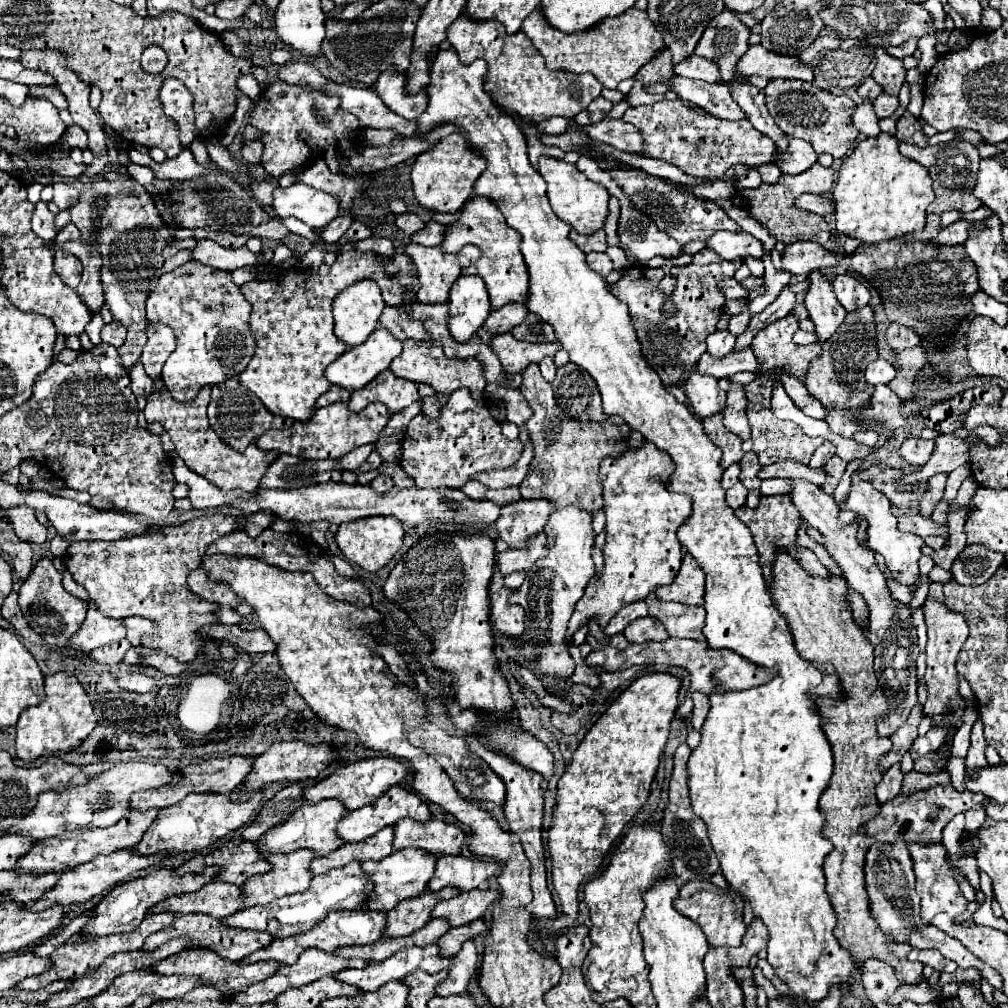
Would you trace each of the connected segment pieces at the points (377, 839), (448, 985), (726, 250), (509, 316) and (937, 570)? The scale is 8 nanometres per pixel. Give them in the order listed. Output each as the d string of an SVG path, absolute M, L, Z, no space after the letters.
M386 825L382 833L374 833L374 837L368 837L366 841L358 841L358 845L342 845L340 849L328 853L326 857L316 857L310 865L310 871L314 875L322 875L334 867L344 867L350 861L368 861L368 859L380 861L394 851L392 839L394 827Z
M472 941L462 943L460 953L454 959L454 965L448 967L448 977L438 985L436 993L442 997L448 995L466 995L472 975L478 967L478 951Z
M718 231L710 239L706 239L706 247L714 249L714 253L718 253L718 257L722 259L736 259L736 257L744 259L748 255L752 257L764 255L762 243L744 231L738 231L738 233Z
M508 303L496 311L492 311L488 315L488 319L484 321L484 327L488 329L488 333L498 335L498 333L506 333L512 331L516 325L520 325L522 321L526 321L528 317L528 309L524 303Z
M932 567L932 571L930 571L928 577L930 577L930 581L938 581L938 583L950 583L950 581L954 581L952 573L946 571L946 569L942 569L942 567Z

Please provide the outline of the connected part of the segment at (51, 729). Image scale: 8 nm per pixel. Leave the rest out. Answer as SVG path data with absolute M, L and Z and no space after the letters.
M58 671L46 675L44 685L46 685L46 699L36 707L24 709L16 723L16 755L26 763L40 755L72 751L94 731L98 723L90 697L76 679L76 675Z

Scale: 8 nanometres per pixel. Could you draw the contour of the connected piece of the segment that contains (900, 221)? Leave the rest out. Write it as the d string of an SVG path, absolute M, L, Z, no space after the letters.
M880 133L878 137L862 139L852 155L842 159L832 197L836 201L834 217L840 233L858 237L864 243L880 243L902 233L922 231L926 207L934 201L934 191L928 169L902 157L894 135Z

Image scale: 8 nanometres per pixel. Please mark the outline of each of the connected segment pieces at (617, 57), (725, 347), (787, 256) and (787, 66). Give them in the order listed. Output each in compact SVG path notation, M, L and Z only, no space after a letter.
M636 7L628 9L628 13L622 13L618 17L610 17L610 19L606 17L598 25L574 35L566 35L554 29L544 19L542 11L536 9L534 13L530 13L528 21L522 23L522 31L528 35L534 47L542 53L548 69L592 73L608 89L616 89L620 81L634 77L636 71L664 47L662 35L656 31L646 11L640 11Z
M716 331L716 333L708 335L708 339L706 339L708 353L712 357L726 357L726 353L732 351L734 343L736 343L736 337L728 331Z
M798 241L794 245L786 245L780 271L788 271L792 275L808 275L814 269L824 269L834 263L834 257L822 245L812 241Z
M760 43L750 45L750 49L742 55L742 59L738 61L738 67L734 67L734 71L744 77L758 75L764 79L778 79L778 77L802 79L802 81L814 79L814 71L808 65L798 63L796 57L770 53Z

